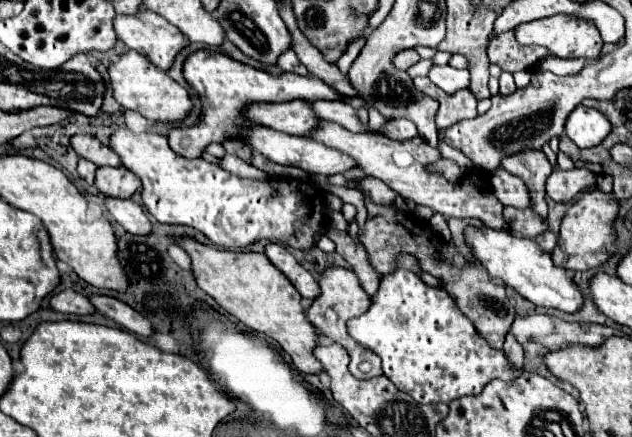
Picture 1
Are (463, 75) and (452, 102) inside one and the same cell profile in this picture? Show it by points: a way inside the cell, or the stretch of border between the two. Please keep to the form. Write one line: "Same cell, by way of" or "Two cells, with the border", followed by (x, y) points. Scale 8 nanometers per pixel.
Two cells, with the border (428, 76), (439, 89), (444, 89), (449, 93), (469, 88)

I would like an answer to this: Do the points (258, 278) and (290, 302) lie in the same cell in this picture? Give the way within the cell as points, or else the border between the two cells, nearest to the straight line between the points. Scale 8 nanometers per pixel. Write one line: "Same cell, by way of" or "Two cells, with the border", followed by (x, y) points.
Same cell, by way of (269, 297)

